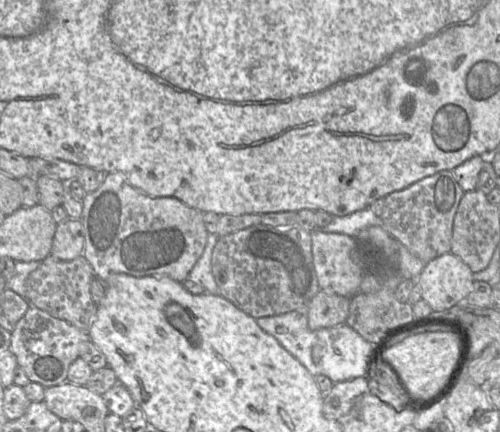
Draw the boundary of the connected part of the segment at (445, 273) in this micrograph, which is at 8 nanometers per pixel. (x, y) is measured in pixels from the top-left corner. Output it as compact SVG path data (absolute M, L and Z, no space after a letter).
M445 253L427 262L415 279L433 311L443 311L466 301L472 290L473 272L458 256Z

